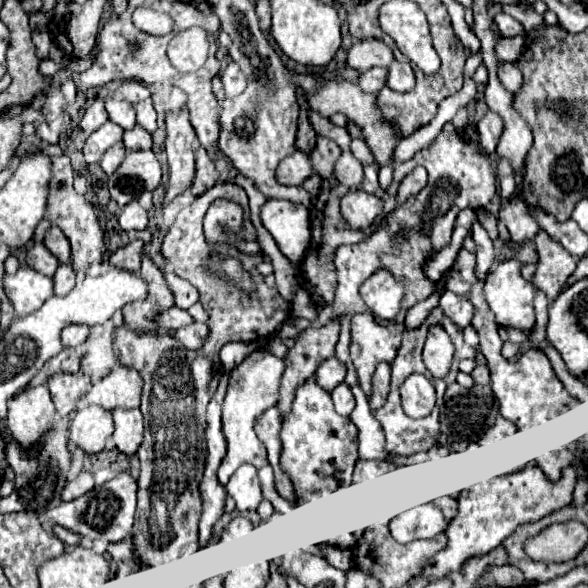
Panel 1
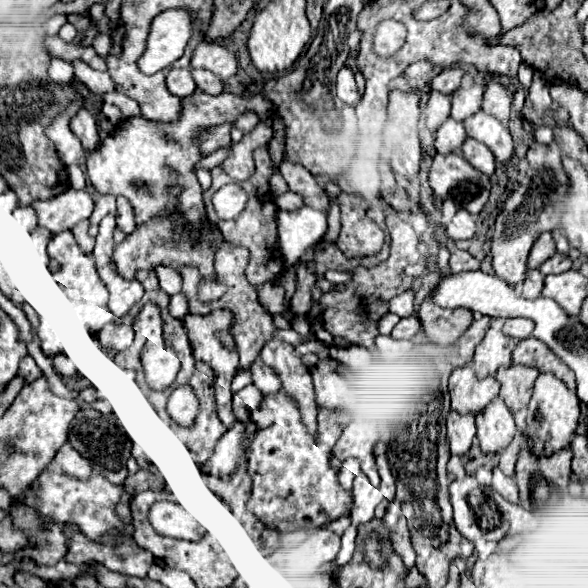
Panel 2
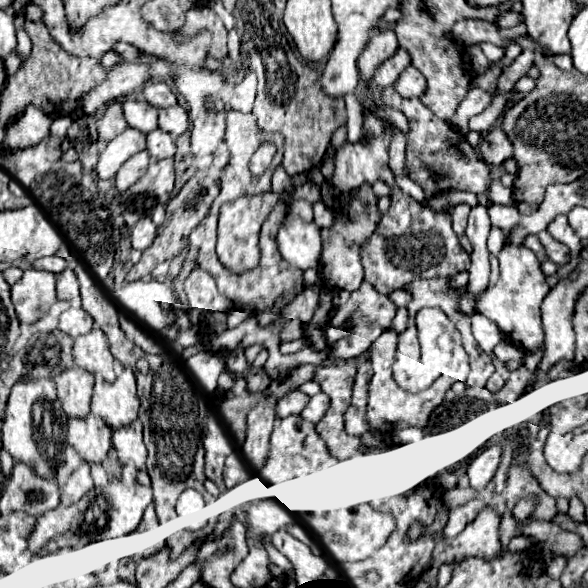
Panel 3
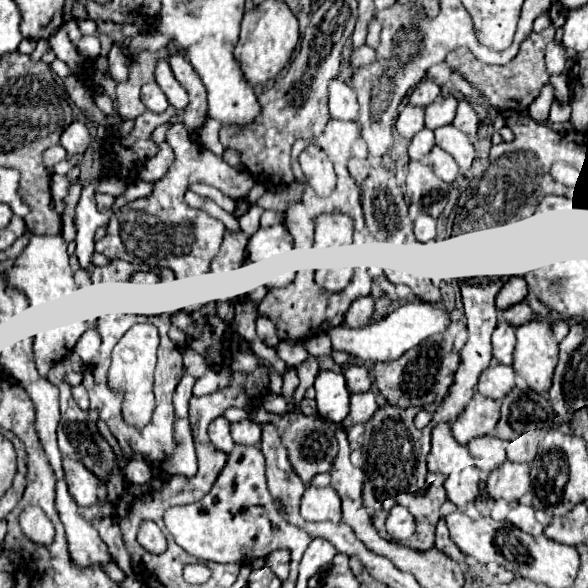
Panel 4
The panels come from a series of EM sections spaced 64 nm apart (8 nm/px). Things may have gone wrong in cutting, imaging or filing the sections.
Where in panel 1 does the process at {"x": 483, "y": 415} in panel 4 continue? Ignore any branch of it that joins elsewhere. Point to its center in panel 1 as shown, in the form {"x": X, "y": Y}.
{"x": 97, "y": 361}

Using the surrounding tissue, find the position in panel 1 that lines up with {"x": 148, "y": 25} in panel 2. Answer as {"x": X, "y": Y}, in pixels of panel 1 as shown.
{"x": 428, "y": 20}

